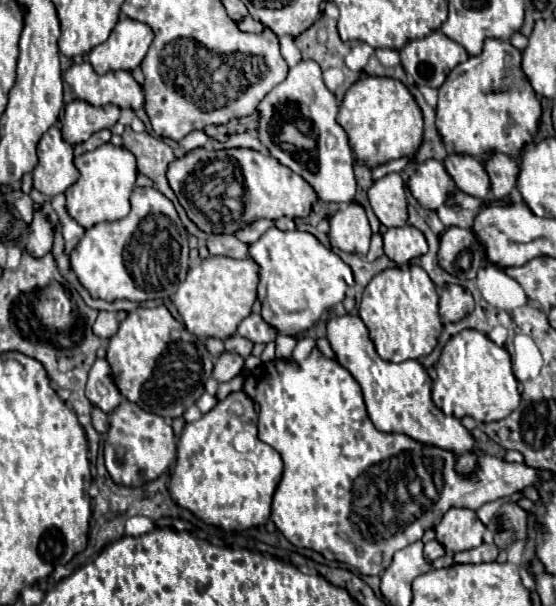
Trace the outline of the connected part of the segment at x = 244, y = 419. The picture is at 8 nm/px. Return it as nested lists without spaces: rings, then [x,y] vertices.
[[[241,390],[229,394],[225,400],[217,402],[213,410],[203,414],[201,420],[185,424],[179,442],[177,442],[177,462],[169,480],[169,490],[171,498],[177,506],[191,510],[199,520],[205,524],[217,526],[221,530],[249,530],[253,526],[261,526],[269,520],[271,514],[271,498],[273,492],[281,480],[283,474],[283,462],[281,456],[275,448],[269,444],[257,440],[255,450],[251,452],[237,452],[233,448],[233,438],[237,432],[249,430],[253,436],[257,436],[257,412],[255,412],[255,402]]]

